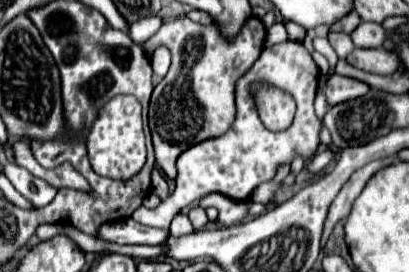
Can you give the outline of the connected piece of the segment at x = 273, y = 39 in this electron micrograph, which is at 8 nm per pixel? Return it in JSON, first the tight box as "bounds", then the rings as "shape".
{"bounds":[266,21,288,45],"shape":[[[276,21],[268,31],[266,31],[266,45],[278,45],[288,39],[288,33],[284,29],[282,21]]]}

